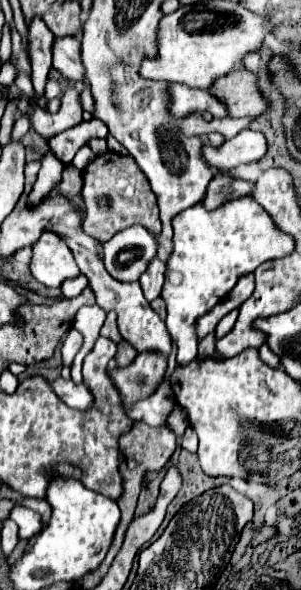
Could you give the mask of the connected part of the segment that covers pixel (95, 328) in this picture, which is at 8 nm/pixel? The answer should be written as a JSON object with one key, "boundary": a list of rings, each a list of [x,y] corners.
{"boundary":[[[89,305],[89,307],[81,307],[75,315],[75,321],[73,321],[73,327],[83,335],[83,345],[81,349],[77,351],[75,359],[73,359],[73,365],[71,365],[71,379],[81,383],[83,377],[81,377],[81,363],[85,359],[85,355],[89,353],[89,349],[93,349],[97,337],[99,337],[99,329],[103,327],[103,321],[105,321],[105,311],[99,307],[99,305]]]}

